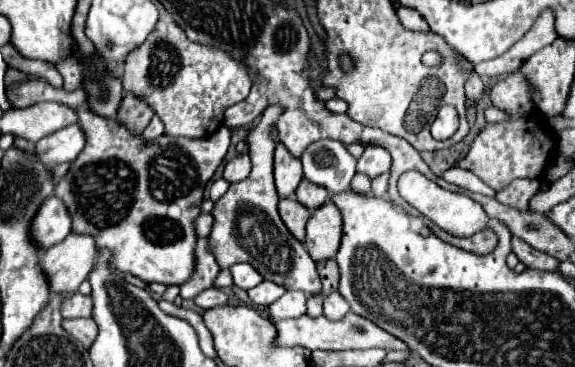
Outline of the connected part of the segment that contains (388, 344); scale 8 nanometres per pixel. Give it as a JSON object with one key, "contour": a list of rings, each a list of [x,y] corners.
{"contour":[[[348,313],[342,321],[328,321],[326,317],[308,317],[302,315],[298,319],[288,319],[288,321],[280,321],[276,325],[278,329],[278,345],[302,345],[308,347],[310,351],[314,349],[368,349],[368,347],[380,347],[384,351],[408,351],[408,347],[404,347],[404,343],[400,343],[400,339],[396,339],[394,335],[388,335],[384,329],[376,327],[370,319],[360,319],[360,315]]]}

